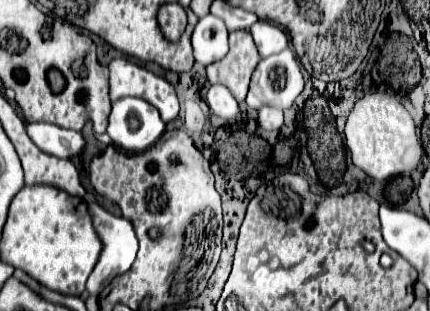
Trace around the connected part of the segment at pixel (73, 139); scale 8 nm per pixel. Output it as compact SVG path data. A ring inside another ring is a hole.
M25 123L25 131L41 151L63 159L81 153L85 145L81 133L71 129L61 129L51 123Z

